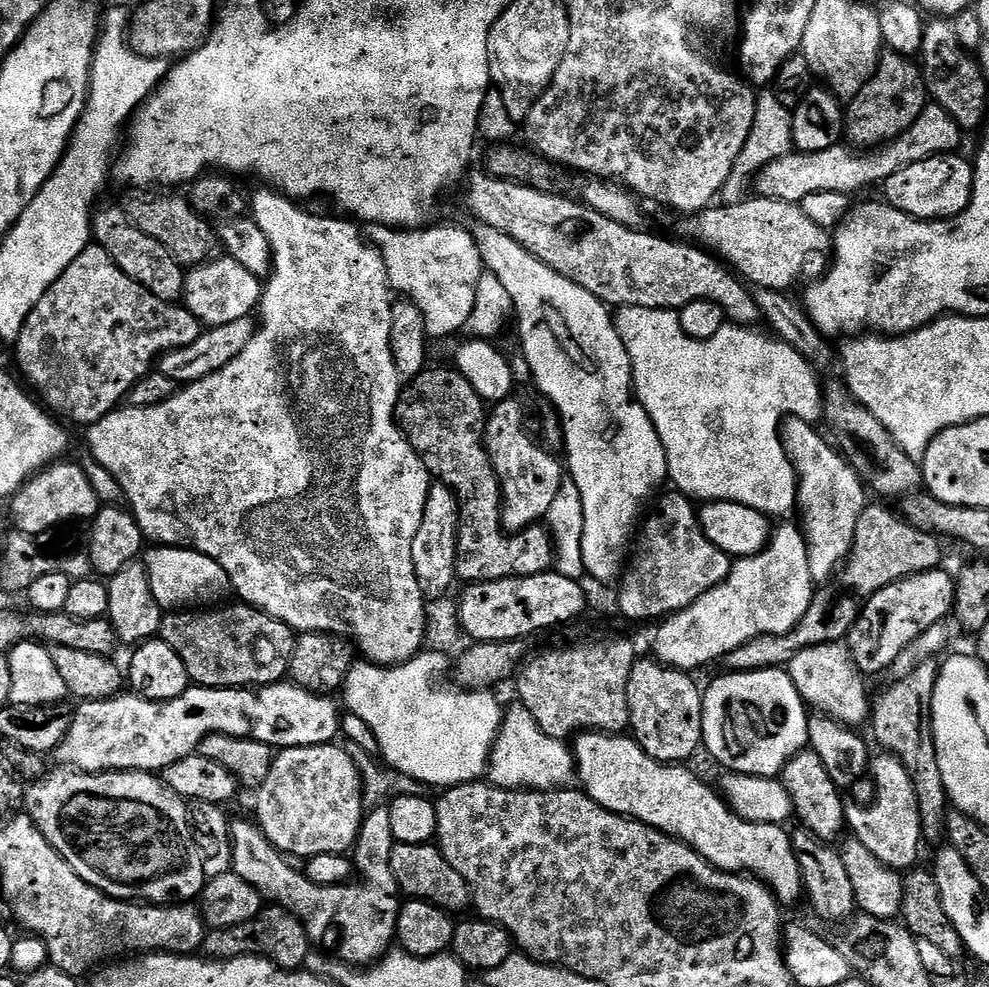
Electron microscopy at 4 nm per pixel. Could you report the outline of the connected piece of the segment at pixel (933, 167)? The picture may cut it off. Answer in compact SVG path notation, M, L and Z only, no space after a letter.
M956 155L931 156L928 160L914 162L914 166L906 166L902 170L898 170L890 179L884 181L882 191L884 191L885 198L883 197L883 199L891 207L907 212L908 215L915 216L918 220L943 221L945 218L958 215L959 212L968 208L972 197L973 165L969 161L967 164L962 157Z

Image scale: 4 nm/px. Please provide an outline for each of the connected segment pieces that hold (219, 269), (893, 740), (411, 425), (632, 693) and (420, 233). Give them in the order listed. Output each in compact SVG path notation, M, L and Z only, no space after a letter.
M221 255L221 260L209 259L193 267L187 273L186 304L192 309L192 315L205 329L226 326L226 322L247 320L257 311L262 291L261 281L250 270L238 266L228 255Z
M935 659L923 660L910 673L910 678L900 678L892 684L880 697L873 699L871 711L880 712L888 708L888 721L884 724L884 732L876 736L885 753L897 756L906 766L906 774L910 774L910 782L914 784L914 794L918 796L918 810L922 818L923 839L936 840L945 835L944 820L948 817L950 801L948 791L942 782L942 770L938 770L938 750L932 733L932 699L938 664Z
M425 367L413 380L401 387L397 402L397 413L421 412L424 416L408 416L399 421L399 428L409 440L410 446L420 455L423 467L437 481L447 486L457 498L457 581L481 584L487 580L509 580L511 576L536 576L547 572L554 564L552 533L544 526L525 528L522 532L507 533L500 521L500 483L492 469L492 460L484 449L484 422L486 404L480 395L466 382L466 378L455 367Z
M644 658L637 659L636 664L632 668L632 673L630 674L630 682L628 683L628 705L630 706L630 732L634 737L637 744L640 745L641 750L648 756L657 756L664 758L667 752L672 752L671 759L676 762L684 756L684 752L692 752L697 747L698 749L704 743L704 698L702 695L701 685L696 685L694 681L691 680L689 673L687 671L670 668L660 663L659 660L655 658L649 658L649 660L644 660Z
M367 224L364 234L379 249L388 268L389 287L414 301L422 312L429 339L444 338L465 327L474 308L477 284L484 273L475 235L458 226L392 228Z

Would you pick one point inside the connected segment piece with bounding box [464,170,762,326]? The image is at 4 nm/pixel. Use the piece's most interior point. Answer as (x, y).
(624, 266)

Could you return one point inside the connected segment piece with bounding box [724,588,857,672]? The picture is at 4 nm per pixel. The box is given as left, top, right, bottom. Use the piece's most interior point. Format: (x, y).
(818, 626)

